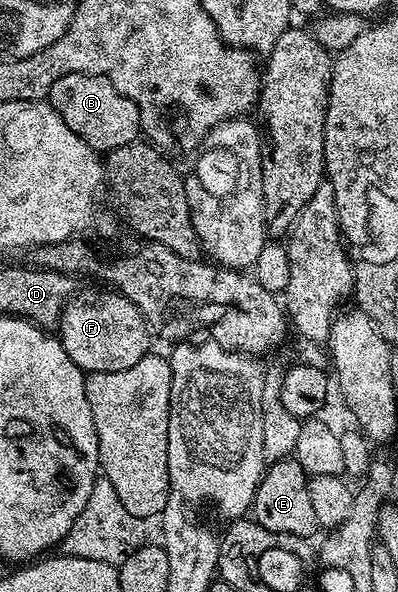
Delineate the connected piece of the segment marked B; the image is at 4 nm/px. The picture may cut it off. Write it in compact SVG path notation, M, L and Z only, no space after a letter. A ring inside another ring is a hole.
M66 74L50 86L47 103L52 109L86 142L101 154L107 154L127 144L137 143L140 131L140 111L138 106L126 94L122 94L107 76L90 74Z

